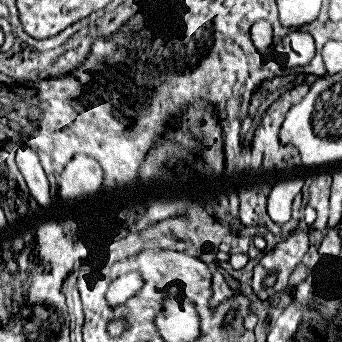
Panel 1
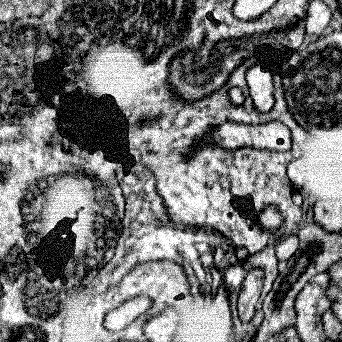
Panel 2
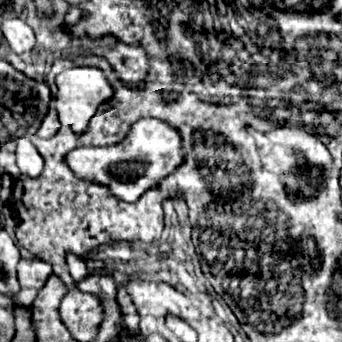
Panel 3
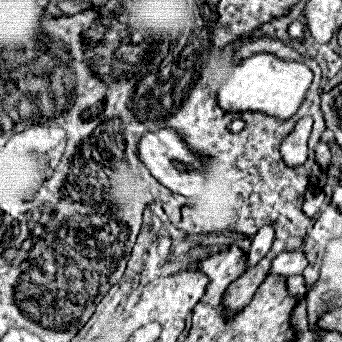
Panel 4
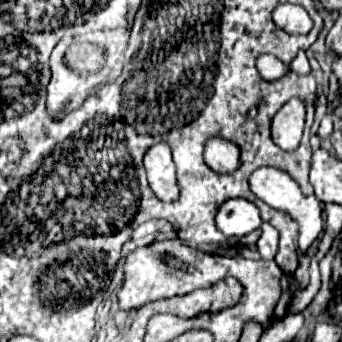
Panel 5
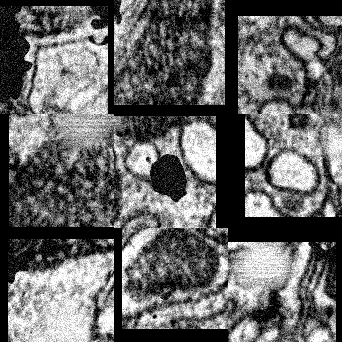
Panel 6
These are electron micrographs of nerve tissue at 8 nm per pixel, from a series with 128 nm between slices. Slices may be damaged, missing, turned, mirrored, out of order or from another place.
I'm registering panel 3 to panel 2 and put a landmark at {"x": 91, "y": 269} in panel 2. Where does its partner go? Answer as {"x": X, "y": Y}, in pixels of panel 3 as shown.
{"x": 224, "y": 284}

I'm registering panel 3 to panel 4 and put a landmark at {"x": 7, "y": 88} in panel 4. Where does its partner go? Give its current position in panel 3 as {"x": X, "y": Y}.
{"x": 315, "y": 91}

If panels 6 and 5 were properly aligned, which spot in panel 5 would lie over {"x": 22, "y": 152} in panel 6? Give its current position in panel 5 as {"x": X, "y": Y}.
{"x": 14, "y": 153}

